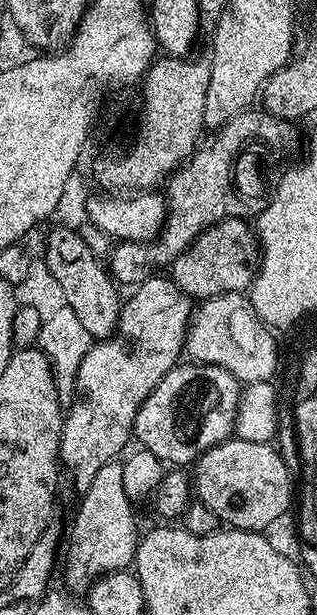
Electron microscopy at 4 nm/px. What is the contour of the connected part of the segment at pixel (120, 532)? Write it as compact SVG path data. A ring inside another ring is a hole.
M116 461L105 465L97 473L97 477L93 477L93 481L89 481L89 489L82 492L79 508L75 511L75 520L71 523L71 540L66 540L65 555L67 551L67 560L62 560L61 575L63 571L62 586L66 588L72 596L86 596L94 583L103 575L107 575L110 571L122 571L130 568L135 561L135 551L139 548L139 540L141 538L141 530L135 524L135 511L133 501L125 493L125 476L121 474L123 468L122 462Z

